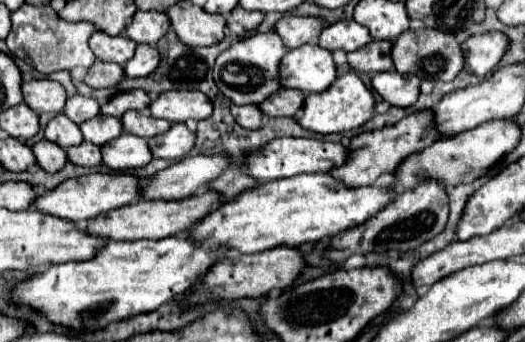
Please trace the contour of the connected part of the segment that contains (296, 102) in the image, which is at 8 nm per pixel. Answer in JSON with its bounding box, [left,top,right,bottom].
[260,88,302,116]

